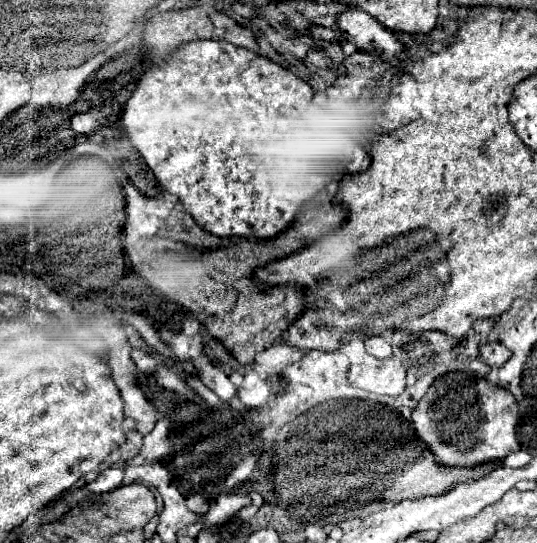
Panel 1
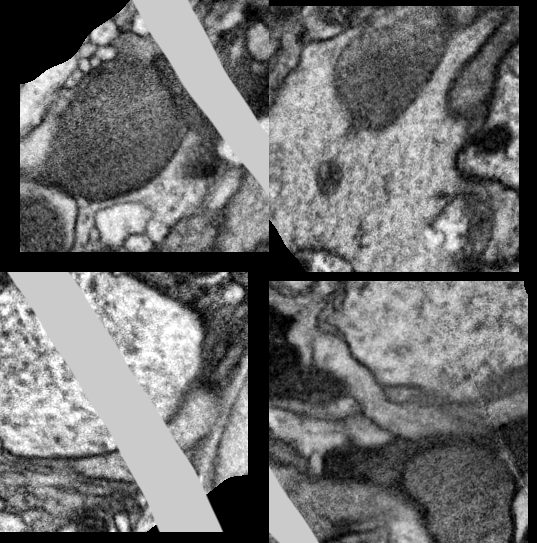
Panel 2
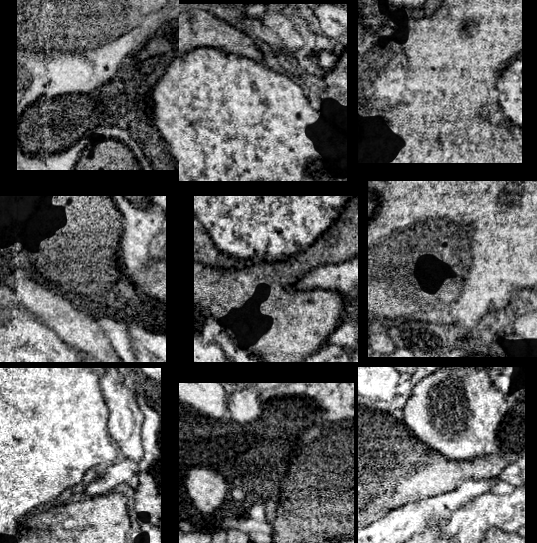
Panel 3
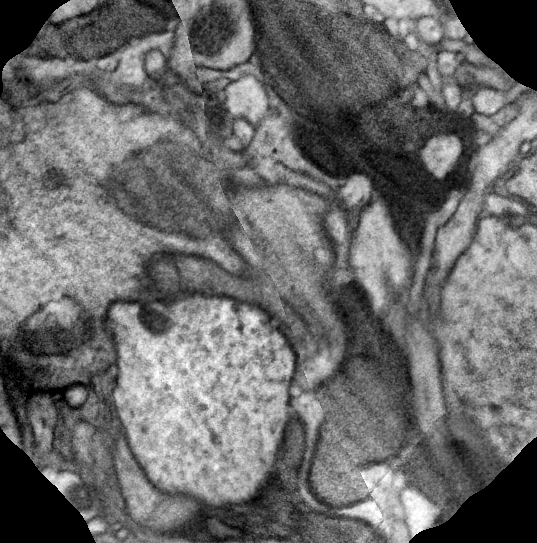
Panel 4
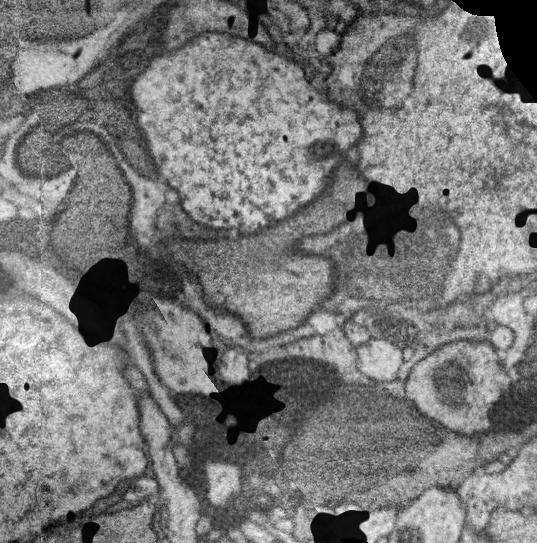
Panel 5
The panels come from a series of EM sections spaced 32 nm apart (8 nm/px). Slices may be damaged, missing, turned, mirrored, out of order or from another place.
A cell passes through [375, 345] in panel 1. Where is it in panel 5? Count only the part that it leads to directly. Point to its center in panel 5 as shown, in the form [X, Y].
[358, 335]

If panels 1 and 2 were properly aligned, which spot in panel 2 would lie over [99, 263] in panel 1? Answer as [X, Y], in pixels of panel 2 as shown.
[432, 472]

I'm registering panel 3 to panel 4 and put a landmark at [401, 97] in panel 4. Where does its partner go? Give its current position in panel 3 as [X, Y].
[274, 502]

